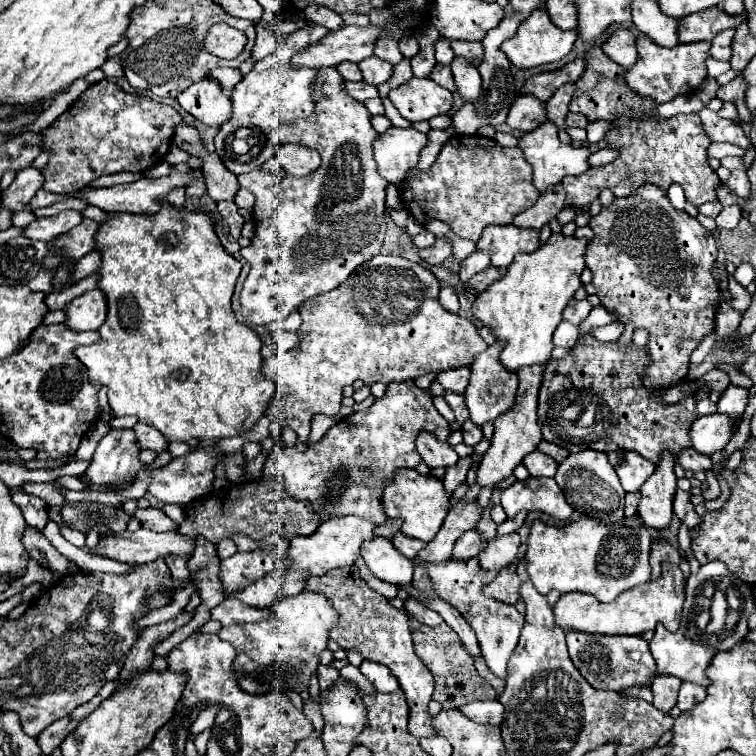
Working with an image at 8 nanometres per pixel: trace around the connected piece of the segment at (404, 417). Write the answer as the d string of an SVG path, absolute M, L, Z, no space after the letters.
M414 381L390 383L382 399L366 411L352 413L336 423L318 443L310 445L304 453L276 445L264 467L264 477L282 477L288 495L300 501L310 501L320 519L354 515L372 523L384 523L386 513L382 507L382 493L386 487L386 469L394 473L400 467L418 467L422 461L416 451L416 437L420 431L438 435L440 441L448 439L450 425L432 405L432 395L414 385Z

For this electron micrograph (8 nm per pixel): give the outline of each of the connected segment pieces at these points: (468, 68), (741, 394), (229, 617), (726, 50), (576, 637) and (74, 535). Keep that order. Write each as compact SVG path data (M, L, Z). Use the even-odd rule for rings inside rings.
M454 57L454 61L450 63L450 69L452 69L460 97L464 101L476 101L482 91L482 79L478 69L464 57Z
M730 385L730 387L720 395L718 413L726 413L726 415L738 419L738 417L742 417L744 409L746 409L746 403L748 403L748 389L746 389L746 387Z
M224 599L216 609L210 611L210 619L220 621L224 627L248 623L248 621L262 621L272 617L272 609L252 609L250 605L244 605L236 599Z
M728 29L724 33L718 33L714 39L712 39L712 57L718 59L718 61L728 61L730 59L730 53L732 53L732 37L734 37L734 31L736 29Z
M566 633L566 643L572 663L594 689L622 691L626 687L648 687L656 677L656 663L652 659L648 643L640 635L592 637L592 633Z
M62 520L60 522L56 522L57 525L60 525L60 531L61 534L71 543L75 543L75 546L83 546L84 544L84 534L82 532L79 532L76 530L72 530L71 528L65 526L62 523ZM81 538L82 538L82 545L81 545Z

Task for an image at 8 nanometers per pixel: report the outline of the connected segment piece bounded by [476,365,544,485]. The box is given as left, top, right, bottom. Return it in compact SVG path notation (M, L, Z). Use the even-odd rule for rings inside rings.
M530 365L528 369L520 369L518 375L518 391L516 391L516 401L508 413L502 413L494 421L494 437L490 441L490 449L484 453L478 469L478 485L496 485L500 479L512 475L512 469L522 463L522 459L536 451L538 443L542 441L540 427L536 423L536 405L538 405L538 389L542 383L542 373L544 365Z

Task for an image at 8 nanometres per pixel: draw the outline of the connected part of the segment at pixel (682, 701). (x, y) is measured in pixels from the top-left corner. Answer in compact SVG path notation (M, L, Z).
M682 683L680 687L680 695L678 695L678 709L682 713L692 711L692 707L702 701L706 697L706 689L700 685L692 685L692 683Z

